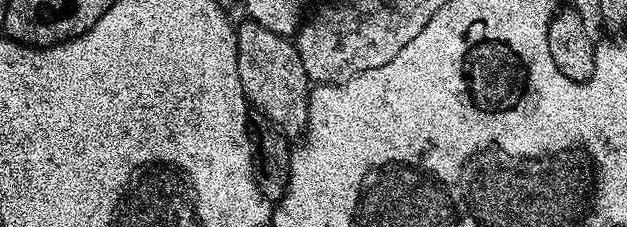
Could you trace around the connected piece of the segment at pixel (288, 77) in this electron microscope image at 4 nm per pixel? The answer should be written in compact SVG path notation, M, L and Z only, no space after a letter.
M245 21L246 23L238 23L236 30L238 32L238 72L240 73L240 85L246 94L246 102L257 114L263 115L266 120L277 127L287 139L294 141L305 132L306 122L308 121L308 101L310 100L310 88L312 86L310 78L304 73L304 61L300 61L300 53L297 46L287 36L272 33L272 29L264 29L264 25L253 21Z

